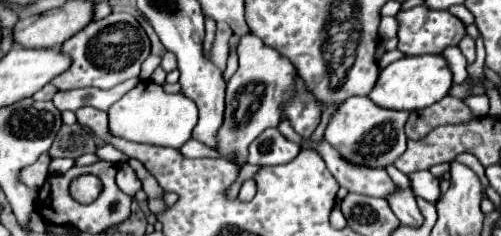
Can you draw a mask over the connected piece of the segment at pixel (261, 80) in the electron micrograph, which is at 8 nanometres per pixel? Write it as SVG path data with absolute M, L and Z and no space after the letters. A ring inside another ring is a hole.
M248 34L238 46L240 66L230 78L226 88L226 114L224 126L220 128L218 154L228 156L236 154L238 164L242 166L248 156L250 142L270 126L278 126L282 120L282 106L292 100L296 94L296 68L288 58L278 54L274 48L266 46L258 36Z

